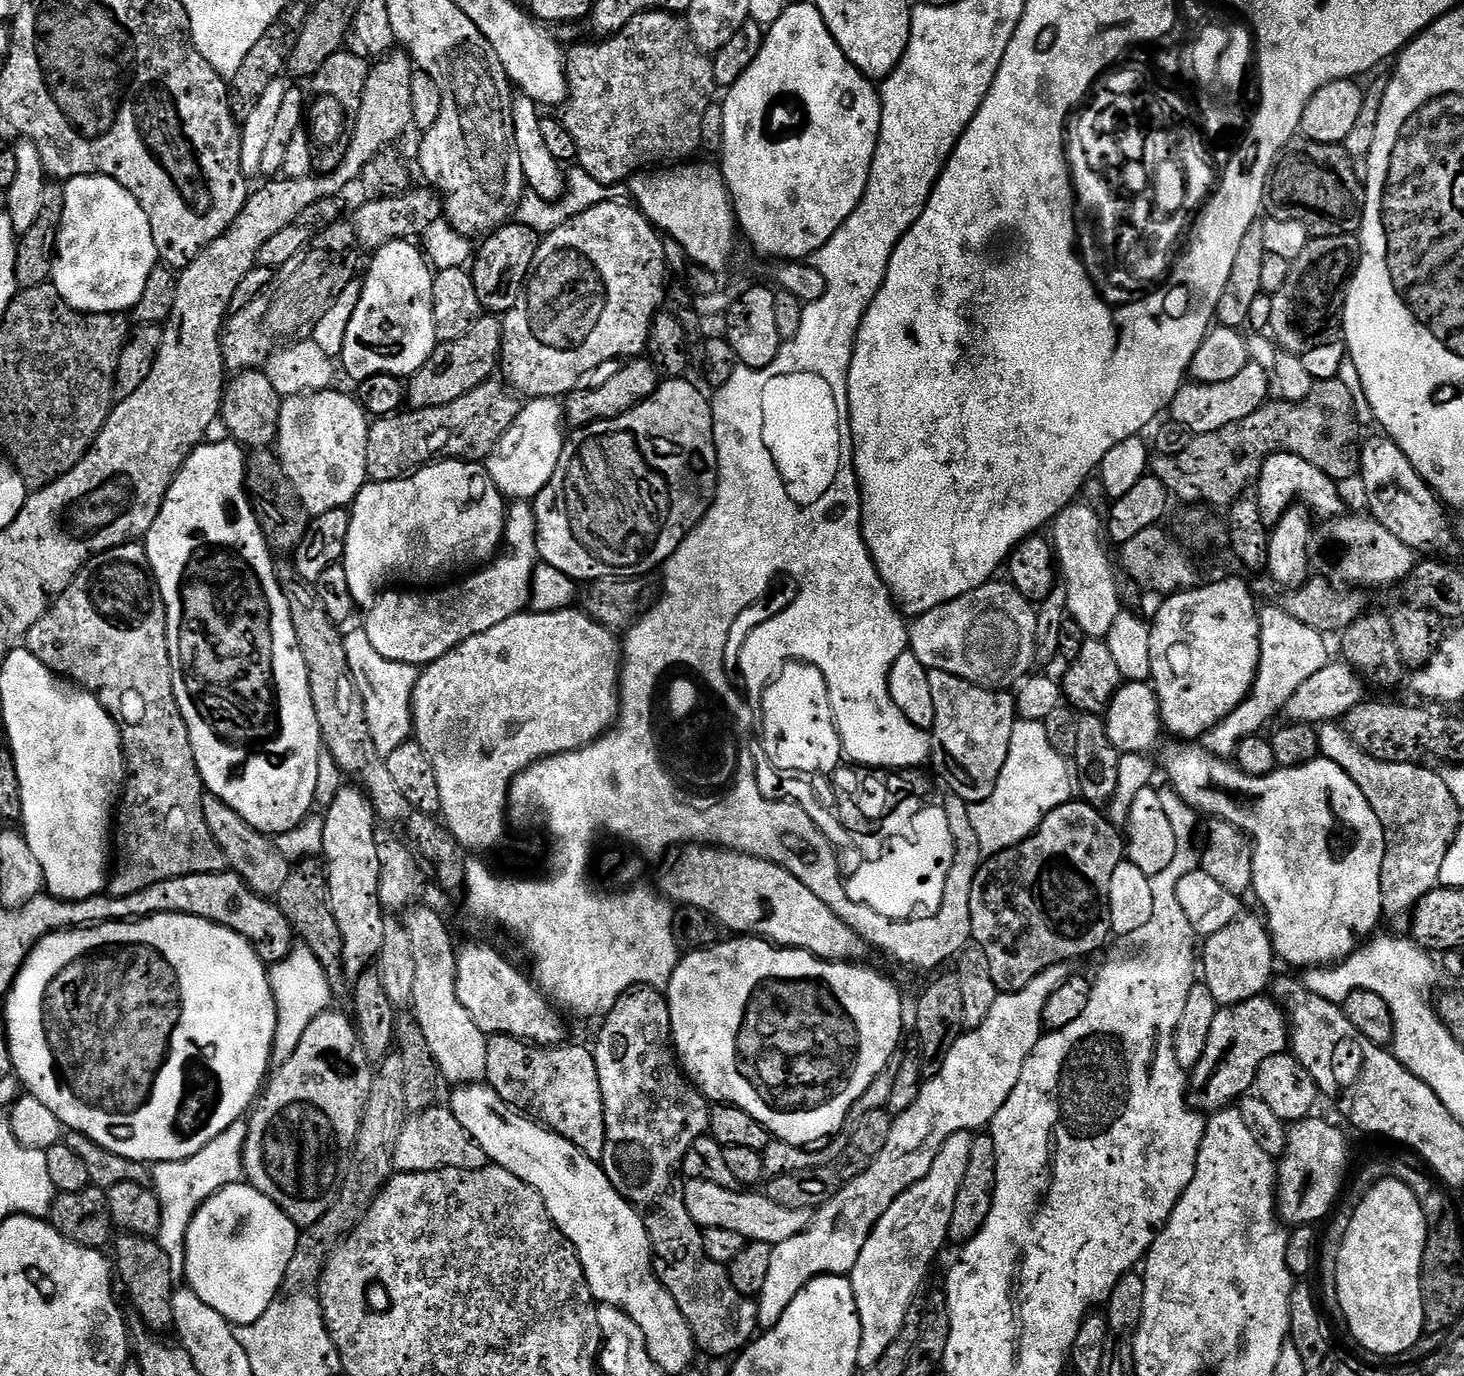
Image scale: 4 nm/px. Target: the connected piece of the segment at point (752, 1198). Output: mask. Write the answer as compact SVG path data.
M688 1180L684 1186L686 1210L690 1210L690 1218L700 1225L701 1229L721 1228L734 1230L734 1234L742 1234L745 1241L766 1242L770 1245L786 1242L786 1238L794 1238L794 1234L802 1234L810 1226L814 1215L813 1209L790 1210L786 1206L778 1206L766 1194L760 1196L756 1190L731 1192L722 1186L714 1186L714 1182Z

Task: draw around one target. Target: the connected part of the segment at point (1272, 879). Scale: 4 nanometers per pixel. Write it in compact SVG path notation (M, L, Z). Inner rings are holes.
M1180 742L1177 748L1168 756L1168 776L1172 779L1171 787L1196 809L1197 813L1208 818L1225 820L1234 827L1240 829L1245 836L1254 841L1252 850L1252 887L1256 892L1260 904L1264 907L1263 915L1266 917L1266 927L1269 936L1272 937L1272 947L1275 955L1280 956L1288 964L1293 964L1299 970L1318 968L1345 960L1351 952L1355 952L1361 944L1365 943L1377 931L1376 923L1384 916L1384 903L1382 902L1382 858L1386 854L1386 838L1382 830L1382 822L1378 822L1378 814L1370 810L1370 804L1366 802L1366 794L1358 790L1358 786L1342 766L1334 762L1317 758L1308 764L1299 764L1297 768L1277 767L1276 771L1268 776L1251 776L1240 771L1235 763L1221 758L1209 752L1207 748L1196 742Z

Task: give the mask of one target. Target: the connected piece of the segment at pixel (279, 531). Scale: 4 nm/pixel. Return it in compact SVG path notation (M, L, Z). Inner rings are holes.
M256 450L247 457L244 487L248 493L248 499L252 502L252 513L260 522L260 529L269 548L276 554L295 553L296 547L306 534L310 517L302 506L290 478L286 478L286 470L282 470L280 458L275 451Z

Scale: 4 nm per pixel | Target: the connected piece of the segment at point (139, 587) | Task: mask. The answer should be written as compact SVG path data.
M133 542L112 548L109 552L101 552L93 560L81 568L80 573L68 583L68 588L62 595L51 601L48 613L29 630L26 637L26 647L34 658L38 658L50 671L61 678L70 678L71 683L81 687L85 692L96 697L96 701L108 711L112 720L120 726L120 737L124 747L124 762L127 779L122 785L122 799L118 804L118 811L114 816L114 860L116 856L116 873L111 873L106 884L107 895L126 898L126 894L138 894L138 890L146 890L146 886L154 886L154 882L166 882L170 878L182 878L190 874L214 874L229 871L226 854L222 854L222 846L210 834L210 826L206 826L204 813L204 798L206 789L200 780L200 771L194 762L194 750L190 742L190 734L182 714L178 710L178 702L174 694L174 652L168 649L168 612L169 609L162 602L160 593L149 575L148 555L144 552L143 543Z

